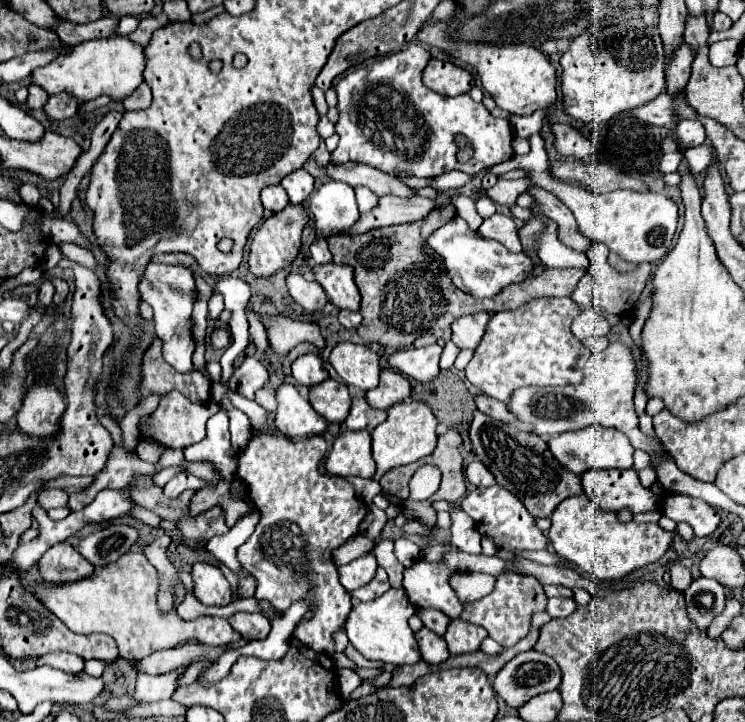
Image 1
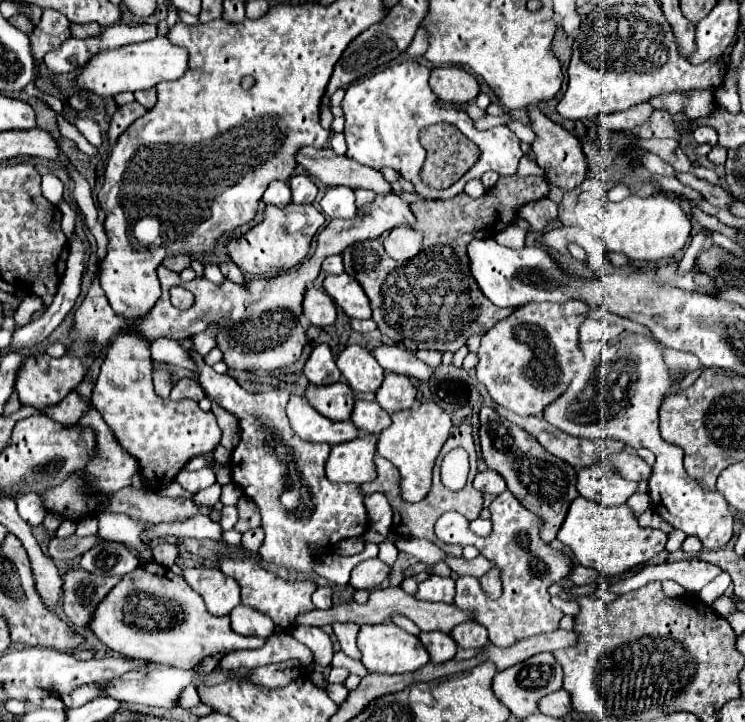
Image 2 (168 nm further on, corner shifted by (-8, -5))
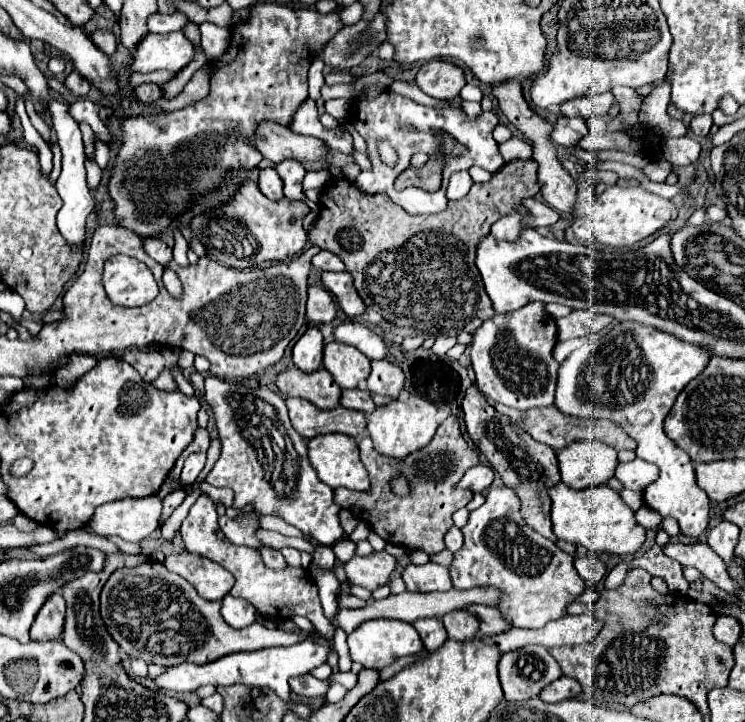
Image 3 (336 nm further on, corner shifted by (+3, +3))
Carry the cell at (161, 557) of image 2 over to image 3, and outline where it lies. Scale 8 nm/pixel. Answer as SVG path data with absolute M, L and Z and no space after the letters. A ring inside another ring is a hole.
M109 536L109 538L119 546L121 552L127 552L127 554L141 554L143 552L141 546L139 546L139 542L125 542L119 536Z

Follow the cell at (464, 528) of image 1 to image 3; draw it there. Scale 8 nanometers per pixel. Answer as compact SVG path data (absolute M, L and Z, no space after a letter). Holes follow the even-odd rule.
M453 526L453 528L449 530L449 534L445 536L445 544L447 544L447 548L449 548L451 552L457 552L457 550L463 546L463 534L461 534L461 530Z

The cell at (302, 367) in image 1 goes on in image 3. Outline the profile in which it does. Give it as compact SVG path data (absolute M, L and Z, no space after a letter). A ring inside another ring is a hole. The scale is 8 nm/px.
M309 328L293 346L293 364L303 372L315 372L323 362L323 336L319 328Z

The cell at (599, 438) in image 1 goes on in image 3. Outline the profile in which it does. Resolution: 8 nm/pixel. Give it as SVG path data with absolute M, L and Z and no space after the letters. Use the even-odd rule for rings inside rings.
M635 458L631 462L621 462L615 470L615 478L629 490L637 490L641 492L647 482L653 482L653 478L657 478L657 466Z

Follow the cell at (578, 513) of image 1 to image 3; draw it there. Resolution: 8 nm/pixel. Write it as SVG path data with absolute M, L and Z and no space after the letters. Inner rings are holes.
M559 482L551 490L551 522L559 540L583 546L587 552L607 552L615 556L635 554L645 542L645 528L635 522L633 510L609 486L573 490Z

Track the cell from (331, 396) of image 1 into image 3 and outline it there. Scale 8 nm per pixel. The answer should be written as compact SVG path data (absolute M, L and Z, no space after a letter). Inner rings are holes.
M295 366L287 368L277 376L277 386L283 396L301 396L321 410L333 410L341 404L341 388L325 368L313 374L305 374Z

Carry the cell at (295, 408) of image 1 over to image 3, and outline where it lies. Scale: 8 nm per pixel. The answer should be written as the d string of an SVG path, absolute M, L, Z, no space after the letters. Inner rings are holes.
M287 398L289 418L293 428L303 438L315 438L321 434L341 432L359 438L365 430L365 414L337 406L333 410L319 410L305 398Z

